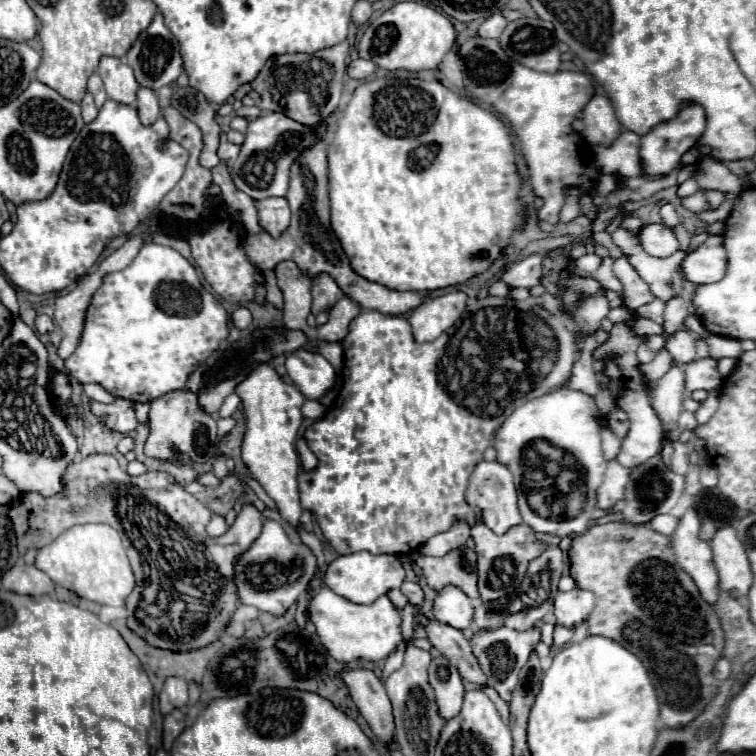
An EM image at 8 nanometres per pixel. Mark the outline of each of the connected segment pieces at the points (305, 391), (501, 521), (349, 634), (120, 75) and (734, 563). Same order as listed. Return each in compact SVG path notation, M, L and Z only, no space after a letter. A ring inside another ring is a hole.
M298 349L288 355L286 369L306 399L322 399L336 383L332 365L320 353Z
M480 461L476 465L476 469L470 475L468 489L466 489L466 501L472 507L480 509L484 523L498 535L506 533L512 525L522 523L522 517L520 517L520 511L518 511L518 505L516 505L516 489L514 489L512 473L508 471L506 465L502 465L498 461L492 461L492 463Z
M320 587L316 595L308 601L306 619L314 623L320 643L340 663L352 663L358 659L380 661L386 659L398 647L398 643L402 643L402 613L390 603L386 595L378 597L370 605L356 605L336 595L332 589Z
M104 57L96 69L96 73L102 77L106 95L112 101L120 101L124 105L136 103L136 93L140 85L136 85L132 69L122 63L122 59L116 57Z
M724 525L710 541L714 551L714 565L718 569L720 587L734 597L744 597L752 585L752 571L744 545L736 537L732 525Z

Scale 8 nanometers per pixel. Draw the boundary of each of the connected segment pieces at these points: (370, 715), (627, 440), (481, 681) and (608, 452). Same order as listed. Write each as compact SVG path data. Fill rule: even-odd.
M346 665L340 671L340 679L348 687L352 701L360 709L362 717L368 721L374 735L382 743L390 743L390 739L394 735L392 707L390 707L384 685L374 675L374 671L366 669L366 667Z
M616 323L616 325L612 325L608 339L594 351L594 359L604 361L604 373L610 379L608 391L616 399L616 407L626 411L628 419L630 419L630 429L628 429L626 437L622 439L622 449L616 457L624 467L630 467L630 469L652 459L660 451L660 445L664 439L664 429L660 425L660 417L656 417L656 411L650 405L650 397L646 391L648 387L644 383L644 375L640 373L640 363L636 359L636 349L640 347L640 341L644 341L644 337L638 335L628 323Z
M422 613L418 615L420 625L426 629L426 635L430 639L430 643L444 655L448 657L448 661L460 671L460 677L476 683L480 687L486 685L486 677L484 671L480 669L480 663L476 661L476 655L472 653L472 645L470 641L462 635L460 629L442 625L438 621L426 619Z
M602 427L602 451L604 451L604 457L610 461L616 457L620 449L620 439L612 433L610 427Z

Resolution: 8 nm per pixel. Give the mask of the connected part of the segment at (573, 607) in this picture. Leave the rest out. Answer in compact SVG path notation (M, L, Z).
M572 589L566 593L558 593L554 601L556 623L566 629L578 627L590 617L594 603L596 603L596 597L584 589Z

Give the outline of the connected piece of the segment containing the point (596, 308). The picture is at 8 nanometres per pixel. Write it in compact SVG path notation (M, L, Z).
M594 297L582 301L580 309L574 315L574 323L584 331L584 333L594 333L600 325L602 319L608 315L608 299L606 297Z

